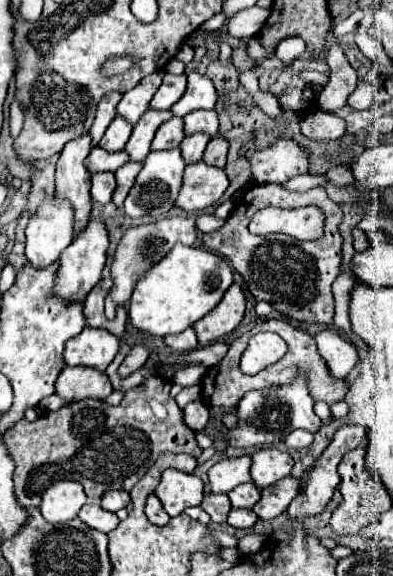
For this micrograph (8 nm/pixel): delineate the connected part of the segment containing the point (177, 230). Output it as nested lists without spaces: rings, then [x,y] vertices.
[[[195,216],[165,218],[165,220],[159,220],[159,222],[153,222],[153,224],[143,224],[143,226],[137,226],[137,228],[129,228],[125,232],[125,236],[121,238],[121,242],[117,246],[117,252],[115,252],[115,258],[113,258],[111,276],[113,276],[115,284],[109,292],[109,296],[105,298],[105,316],[111,320],[115,316],[115,306],[129,302],[129,298],[135,290],[135,284],[143,276],[143,272],[149,270],[149,266],[157,264],[173,248],[175,242],[191,246],[195,242],[195,238],[197,238]]]

